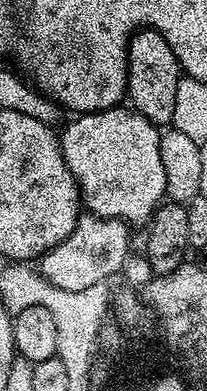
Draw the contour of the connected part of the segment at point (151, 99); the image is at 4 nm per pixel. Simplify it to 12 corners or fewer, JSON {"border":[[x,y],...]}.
{"border":[[162,33],[128,42],[131,110],[171,124],[181,78]]}

